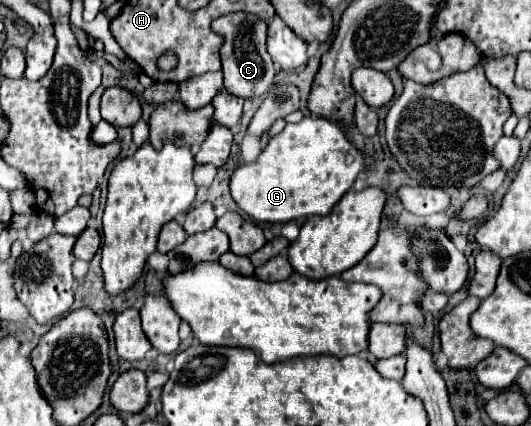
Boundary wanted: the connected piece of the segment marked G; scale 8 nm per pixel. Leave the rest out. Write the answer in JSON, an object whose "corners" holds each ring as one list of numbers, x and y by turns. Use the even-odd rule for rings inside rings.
{"corners":[[303,118,297,124,287,124,283,132,273,136,265,150,259,154,255,162,241,164,231,174,231,196,237,206,255,222,289,222,305,216,327,216,331,214,333,206,341,200,341,196,353,186,359,172,365,166,373,164,373,158,359,152,343,134,339,124,329,122,325,118]]}

